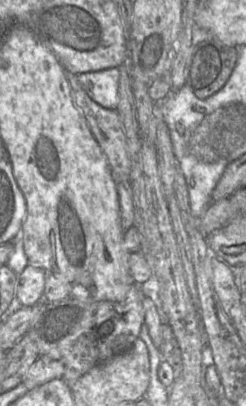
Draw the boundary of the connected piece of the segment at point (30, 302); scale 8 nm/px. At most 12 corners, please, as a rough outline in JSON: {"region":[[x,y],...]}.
{"region":[[28,264],[17,278],[22,307],[43,301],[46,272]]}

